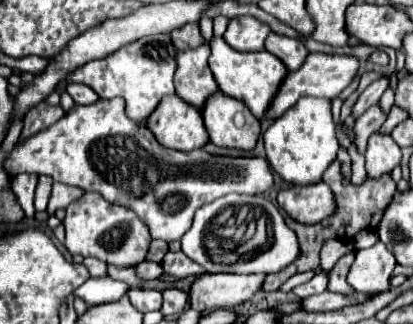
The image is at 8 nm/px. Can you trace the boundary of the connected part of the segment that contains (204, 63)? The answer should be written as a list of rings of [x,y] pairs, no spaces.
[[[204,43],[198,49],[190,51],[178,51],[178,69],[174,75],[174,87],[176,95],[180,95],[184,101],[194,105],[196,109],[202,109],[204,103],[220,91],[210,67],[210,45]]]

